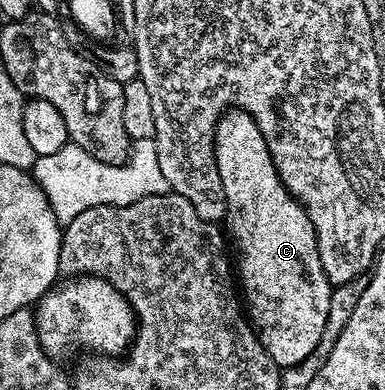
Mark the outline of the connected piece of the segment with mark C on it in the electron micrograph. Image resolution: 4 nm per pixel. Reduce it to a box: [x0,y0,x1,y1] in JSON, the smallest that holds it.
[214,108,334,367]

